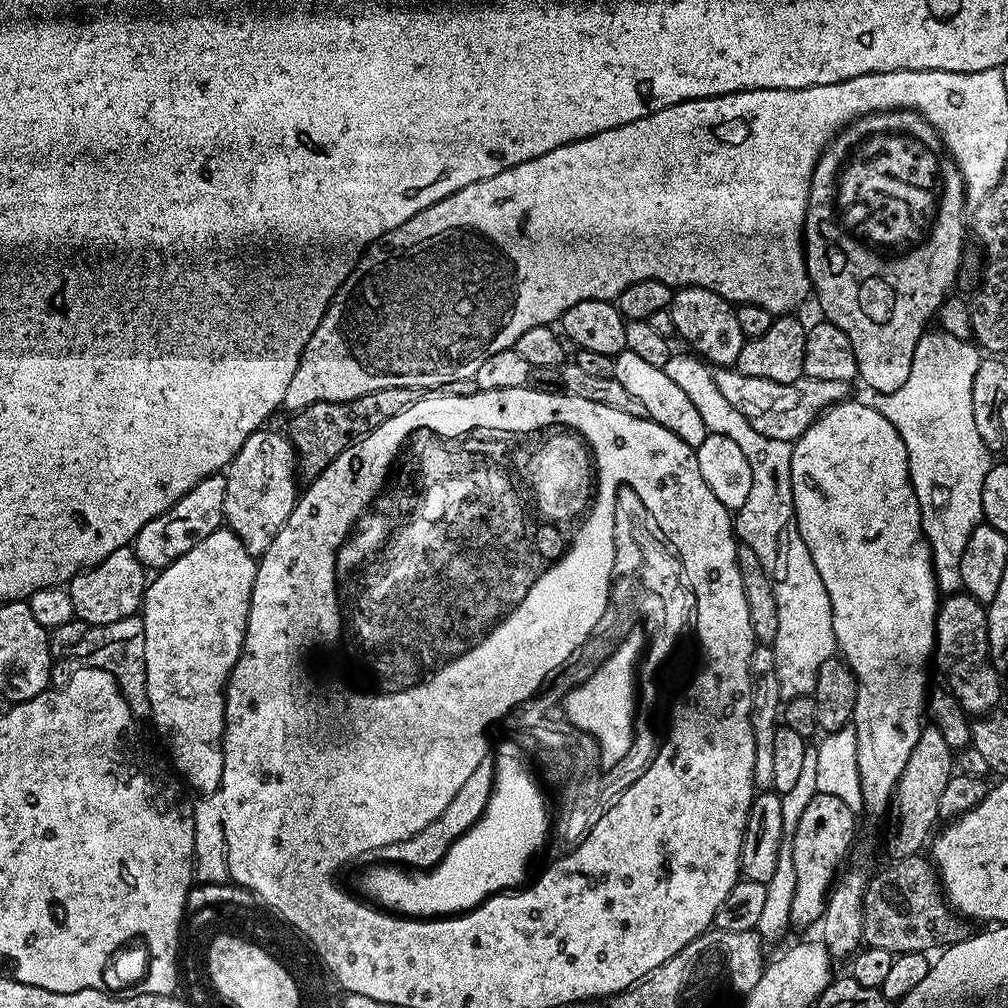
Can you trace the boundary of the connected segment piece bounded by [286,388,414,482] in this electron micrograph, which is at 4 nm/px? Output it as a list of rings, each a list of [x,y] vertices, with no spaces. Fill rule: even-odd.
[[[387,388],[374,390],[362,398],[354,398],[346,402],[318,402],[314,406],[306,406],[301,412],[291,417],[286,435],[291,440],[298,461],[298,472],[305,481],[316,479],[342,450],[346,450],[354,441],[360,439],[368,432],[373,432],[386,418],[400,416],[402,410],[412,405],[414,399],[413,389]]]

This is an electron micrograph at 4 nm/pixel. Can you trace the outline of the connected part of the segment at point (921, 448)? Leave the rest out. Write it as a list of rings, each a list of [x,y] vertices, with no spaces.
[[[929,330],[914,350],[910,378],[906,378],[906,383],[898,390],[885,396],[877,395],[874,400],[875,408],[884,415],[886,422],[890,422],[890,426],[894,426],[894,430],[898,430],[902,442],[906,442],[910,482],[918,498],[922,530],[932,551],[936,587],[944,594],[961,591],[962,550],[966,550],[970,534],[974,534],[983,521],[982,482],[986,482],[986,474],[994,463],[993,453],[989,452],[974,426],[974,406],[970,395],[970,386],[974,386],[974,374],[978,374],[981,359],[981,349],[971,339],[954,338],[954,334],[943,330]]]

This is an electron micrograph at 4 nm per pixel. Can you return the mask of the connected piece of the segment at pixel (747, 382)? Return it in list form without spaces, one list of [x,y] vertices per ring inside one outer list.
[[[728,374],[715,375],[715,384],[718,386],[719,392],[750,422],[750,426],[768,438],[786,441],[788,443],[795,442],[806,430],[810,430],[812,423],[814,423],[827,408],[842,403],[843,400],[849,399],[850,396],[850,392],[848,392],[850,384],[846,381],[815,379],[803,375],[794,382],[782,383],[773,382],[768,378],[750,378],[749,376],[739,374],[731,374],[732,376],[724,375]]]

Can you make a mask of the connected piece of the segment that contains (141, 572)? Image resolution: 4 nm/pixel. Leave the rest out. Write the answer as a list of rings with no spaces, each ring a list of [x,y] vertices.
[[[133,547],[119,548],[110,554],[100,564],[90,569],[85,569],[70,580],[67,589],[74,605],[75,617],[82,620],[89,627],[100,627],[110,625],[112,622],[121,621],[122,618],[135,615],[143,605],[144,591],[147,588],[148,576],[146,569],[138,562],[135,549]]]

